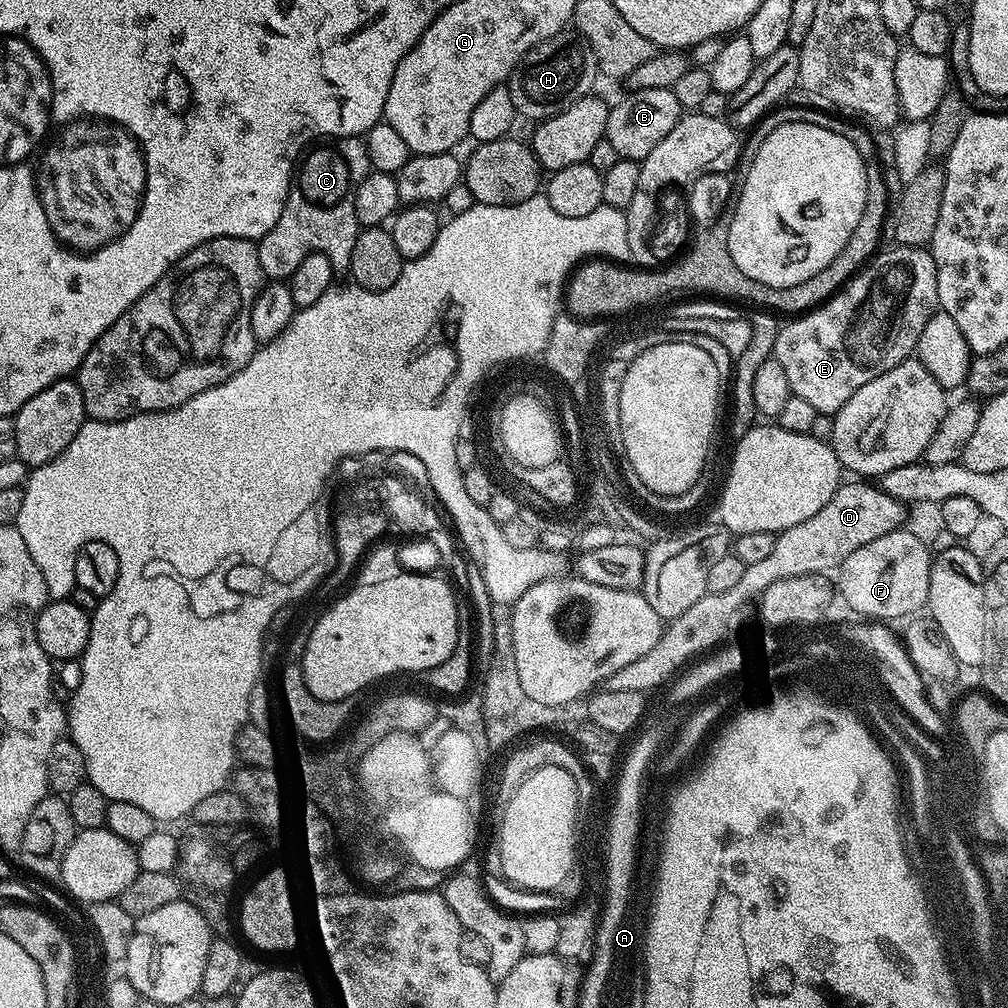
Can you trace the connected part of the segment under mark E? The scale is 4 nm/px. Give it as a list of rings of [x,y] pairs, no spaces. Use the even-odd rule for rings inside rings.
[[[893,247],[889,252],[881,251],[873,256],[867,267],[857,272],[832,299],[827,300],[818,308],[813,308],[811,312],[805,312],[789,319],[792,321],[789,324],[785,323],[780,329],[776,339],[774,359],[782,362],[782,367],[786,370],[786,378],[790,378],[792,395],[806,398],[806,402],[810,402],[810,406],[814,406],[817,414],[824,414],[824,412],[835,414],[842,406],[846,406],[846,402],[850,402],[850,398],[854,398],[854,394],[858,394],[858,390],[862,390],[862,386],[866,386],[866,382],[874,382],[874,378],[878,378],[878,374],[886,374],[886,370],[894,370],[894,366],[909,359],[915,353],[916,343],[926,322],[930,322],[930,318],[938,311],[938,278],[936,277],[936,263],[931,251],[927,247]]]

